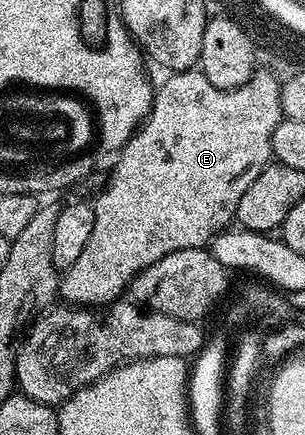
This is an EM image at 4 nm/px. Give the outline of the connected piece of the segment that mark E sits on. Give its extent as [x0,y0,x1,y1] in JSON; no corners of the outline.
[58,68,284,306]

